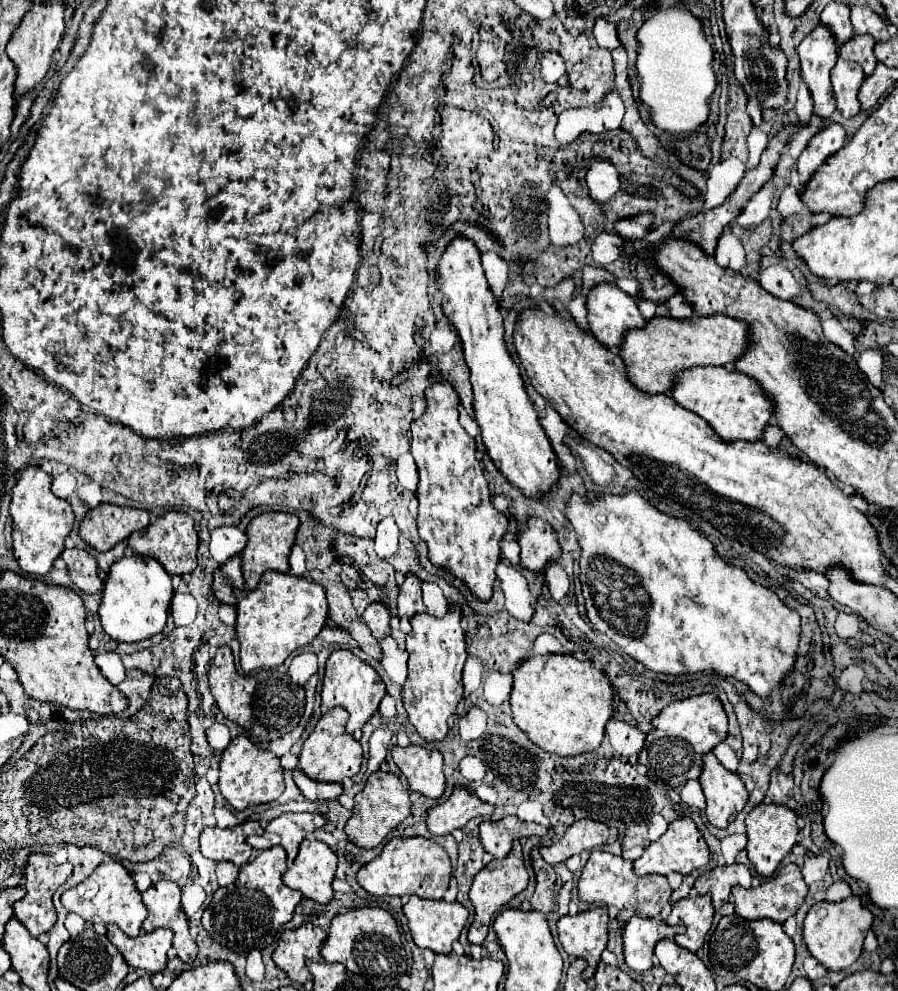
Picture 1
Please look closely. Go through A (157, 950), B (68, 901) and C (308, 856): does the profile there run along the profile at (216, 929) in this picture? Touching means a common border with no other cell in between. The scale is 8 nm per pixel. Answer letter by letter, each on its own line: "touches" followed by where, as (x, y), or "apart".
A: apart
B: apart
C: touches (288, 885)

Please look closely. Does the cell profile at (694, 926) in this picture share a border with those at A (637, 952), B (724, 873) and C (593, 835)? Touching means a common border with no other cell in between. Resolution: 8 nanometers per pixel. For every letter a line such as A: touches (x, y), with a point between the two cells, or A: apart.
A: touches (675, 925)
B: touches (711, 899)
C: apart

